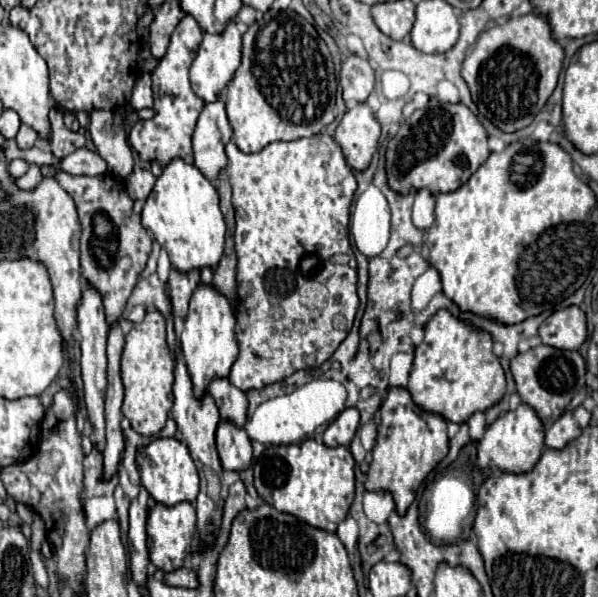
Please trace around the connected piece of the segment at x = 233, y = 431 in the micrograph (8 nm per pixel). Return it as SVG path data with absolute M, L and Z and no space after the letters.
M222 421L218 425L216 447L218 447L218 455L220 455L224 471L236 471L236 473L240 473L240 471L244 471L252 463L252 443L250 443L246 431L238 429L238 427L232 427L232 423L224 423Z

